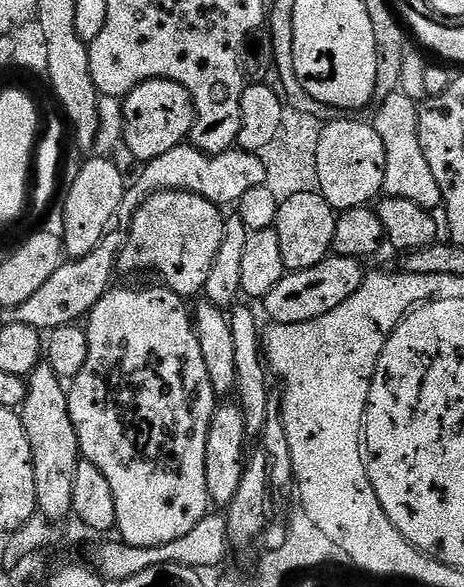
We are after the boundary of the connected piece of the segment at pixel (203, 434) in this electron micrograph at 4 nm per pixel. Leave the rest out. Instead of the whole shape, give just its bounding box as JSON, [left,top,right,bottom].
[68,284,219,546]

